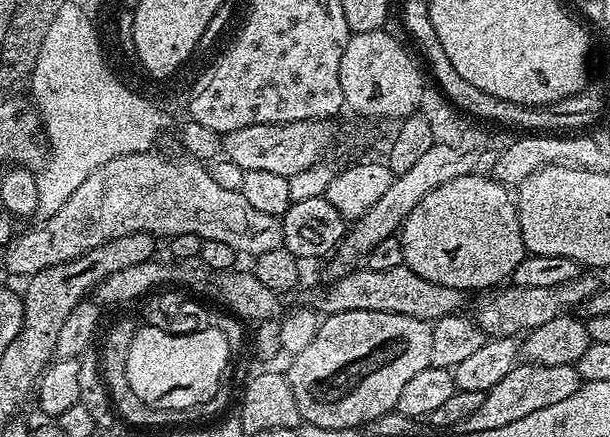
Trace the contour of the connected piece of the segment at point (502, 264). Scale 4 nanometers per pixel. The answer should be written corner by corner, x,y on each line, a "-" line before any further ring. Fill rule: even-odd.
473,171
434,187
400,226
404,264
430,283
469,291
488,291
511,278
526,250
513,194
495,177

